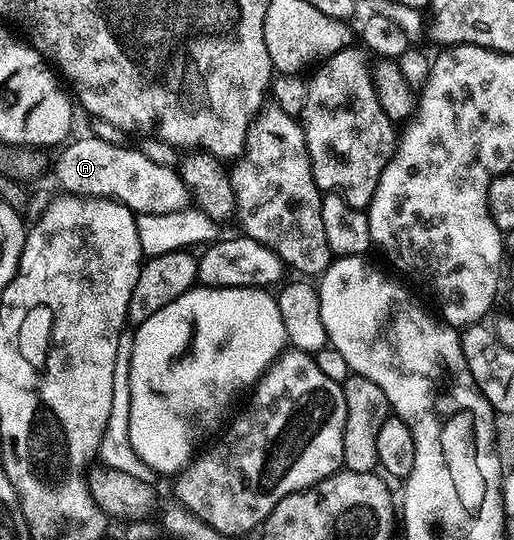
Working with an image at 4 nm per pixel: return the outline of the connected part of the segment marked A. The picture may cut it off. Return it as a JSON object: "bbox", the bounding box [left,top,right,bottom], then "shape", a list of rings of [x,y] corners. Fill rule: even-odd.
{"bbox":[54,137,191,215],"shape":[[[82,137],[73,141],[60,149],[62,151],[54,169],[65,192],[115,198],[135,214],[142,215],[178,212],[191,204],[191,190],[179,172],[173,167],[150,161],[139,148],[118,147],[100,137]]]}

